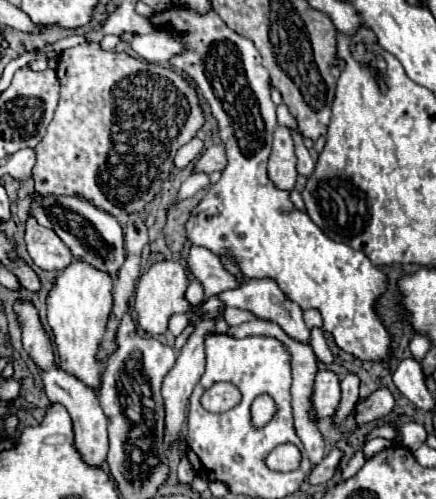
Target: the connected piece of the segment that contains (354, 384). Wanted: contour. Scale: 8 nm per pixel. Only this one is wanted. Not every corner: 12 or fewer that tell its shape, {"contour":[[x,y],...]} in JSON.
{"contour":[[348,373],[342,379],[342,399],[334,413],[336,423],[348,417],[356,405],[360,377]]}

